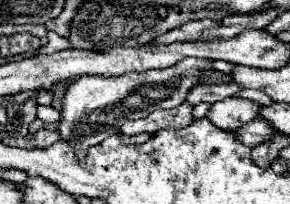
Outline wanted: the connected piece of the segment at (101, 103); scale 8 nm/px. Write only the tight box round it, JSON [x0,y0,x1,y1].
[60,57,210,159]

